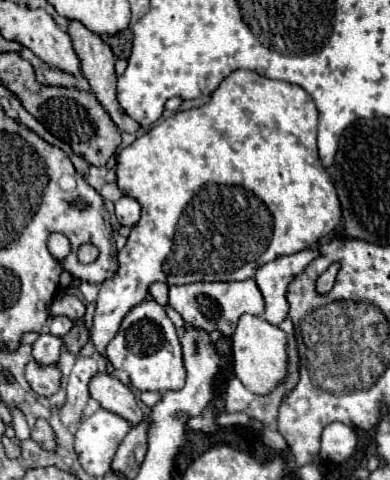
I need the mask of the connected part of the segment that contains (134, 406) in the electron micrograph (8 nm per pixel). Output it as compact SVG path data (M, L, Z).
M108 371L96 373L88 383L90 395L108 411L132 421L134 425L144 419L144 411L140 409L134 393L128 385L124 385L120 379L116 379Z

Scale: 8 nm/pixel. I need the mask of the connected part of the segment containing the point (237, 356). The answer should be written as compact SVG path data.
M244 315L232 337L232 369L244 387L256 395L272 393L288 377L286 333L278 325L270 325L264 317Z

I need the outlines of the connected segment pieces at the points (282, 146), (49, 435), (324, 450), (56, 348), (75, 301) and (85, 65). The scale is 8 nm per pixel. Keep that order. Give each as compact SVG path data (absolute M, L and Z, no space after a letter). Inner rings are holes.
M238 69L220 83L220 87L212 93L210 103L196 107L196 109L180 111L180 113L164 119L162 123L152 127L146 135L136 139L130 147L126 147L124 151L118 153L118 157L116 157L118 189L124 195L128 195L128 197L132 197L140 203L142 217L132 227L132 233L128 235L126 247L122 251L118 251L120 267L118 267L116 275L112 279L106 279L100 285L100 295L98 295L98 303L96 303L96 315L94 315L94 327L92 327L92 343L102 357L104 357L104 349L106 349L108 341L118 333L118 327L120 327L124 315L134 305L144 301L150 283L164 281L168 285L184 285L184 283L194 283L194 281L244 281L248 277L254 277L254 273L260 265L274 261L276 257L312 247L312 245L318 243L320 237L332 233L334 229L338 229L344 223L342 207L340 207L340 199L338 199L334 181L332 181L330 173L326 171L326 167L322 165L322 161L318 157L316 131L318 131L318 109L316 109L312 97L302 87L286 83L286 81L268 79L268 77L264 77L256 71Z
M36 419L36 429L32 431L32 439L46 449L54 449L54 431L46 419Z
M330 423L322 431L320 457L326 461L342 463L356 451L356 433L344 423Z
M40 333L40 337L32 345L32 357L40 367L56 365L60 349L62 349L62 339L60 337L54 337L50 333Z
M64 295L62 299L54 301L52 307L50 307L50 317L58 317L58 315L64 315L72 321L80 321L84 317L84 303L78 299L78 297L72 297L72 295Z
M70 21L66 31L68 31L68 35L70 35L70 39L72 39L72 47L74 47L78 59L80 59L82 73L84 73L84 77L88 79L90 89L92 89L92 93L96 95L96 99L104 105L104 109L108 111L108 115L112 117L112 121L118 125L120 131L128 131L128 133L138 131L140 125L122 111L122 107L118 105L118 99L116 99L116 81L118 81L118 75L116 75L116 71L114 71L114 61L116 61L116 57L114 57L110 45L108 45L98 33L94 33L94 31L90 31L88 27L84 27L80 21Z

